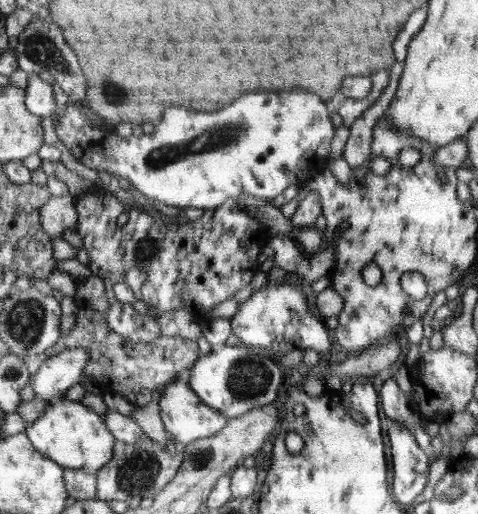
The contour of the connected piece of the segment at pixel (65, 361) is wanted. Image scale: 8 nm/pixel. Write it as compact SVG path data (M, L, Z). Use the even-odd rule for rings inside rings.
M84 347L68 349L48 357L31 376L29 385L36 397L46 399L48 402L59 400L66 390L81 382L90 358L89 350Z

